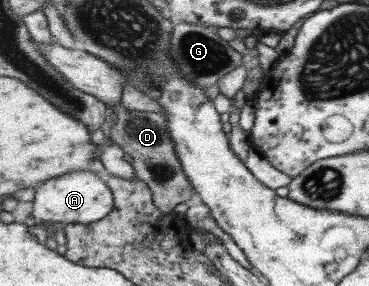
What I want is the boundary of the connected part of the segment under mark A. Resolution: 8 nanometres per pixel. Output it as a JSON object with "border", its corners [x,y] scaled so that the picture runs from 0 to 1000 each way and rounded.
{"border":[[[222,594],[206,608],[179,608],[173,622],[141,622],[141,636],[125,636],[119,650],[100,657],[89,699],[89,762],[108,769],[141,769],[144,776],[176,776],[179,783],[244,783],[287,762],[309,727],[309,685],[304,664],[282,629],[266,622],[260,601]]]}

